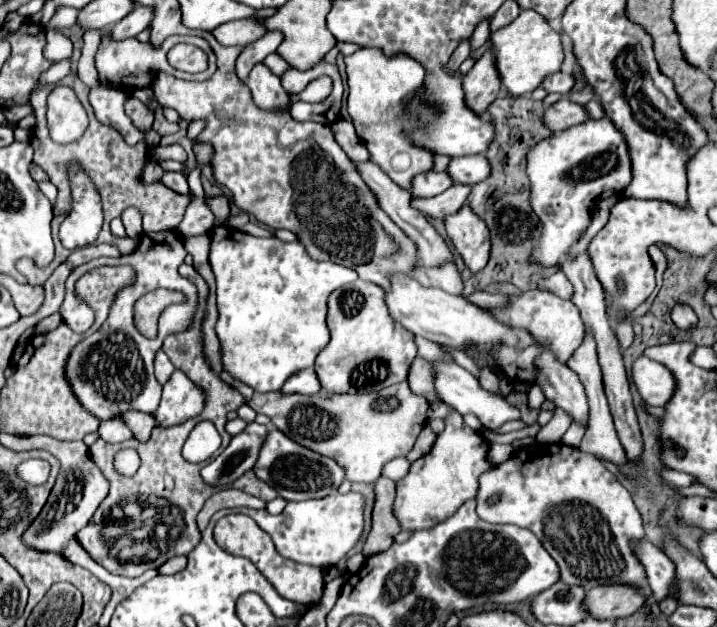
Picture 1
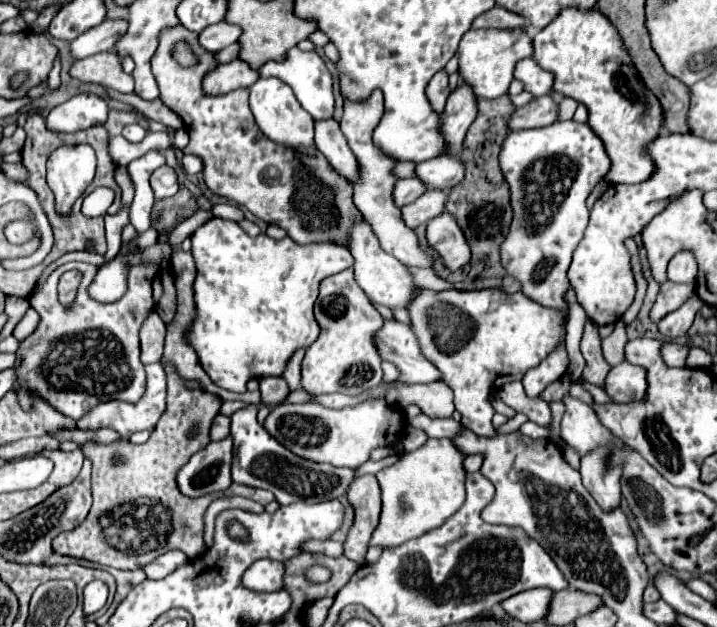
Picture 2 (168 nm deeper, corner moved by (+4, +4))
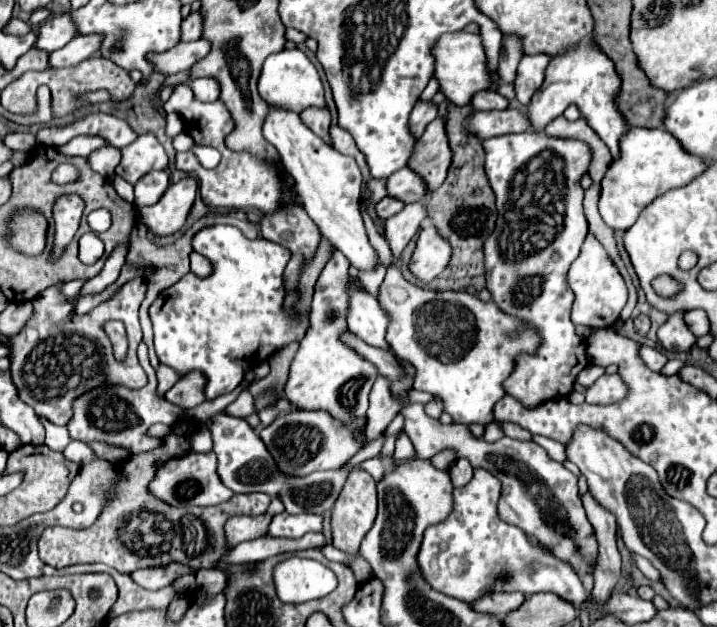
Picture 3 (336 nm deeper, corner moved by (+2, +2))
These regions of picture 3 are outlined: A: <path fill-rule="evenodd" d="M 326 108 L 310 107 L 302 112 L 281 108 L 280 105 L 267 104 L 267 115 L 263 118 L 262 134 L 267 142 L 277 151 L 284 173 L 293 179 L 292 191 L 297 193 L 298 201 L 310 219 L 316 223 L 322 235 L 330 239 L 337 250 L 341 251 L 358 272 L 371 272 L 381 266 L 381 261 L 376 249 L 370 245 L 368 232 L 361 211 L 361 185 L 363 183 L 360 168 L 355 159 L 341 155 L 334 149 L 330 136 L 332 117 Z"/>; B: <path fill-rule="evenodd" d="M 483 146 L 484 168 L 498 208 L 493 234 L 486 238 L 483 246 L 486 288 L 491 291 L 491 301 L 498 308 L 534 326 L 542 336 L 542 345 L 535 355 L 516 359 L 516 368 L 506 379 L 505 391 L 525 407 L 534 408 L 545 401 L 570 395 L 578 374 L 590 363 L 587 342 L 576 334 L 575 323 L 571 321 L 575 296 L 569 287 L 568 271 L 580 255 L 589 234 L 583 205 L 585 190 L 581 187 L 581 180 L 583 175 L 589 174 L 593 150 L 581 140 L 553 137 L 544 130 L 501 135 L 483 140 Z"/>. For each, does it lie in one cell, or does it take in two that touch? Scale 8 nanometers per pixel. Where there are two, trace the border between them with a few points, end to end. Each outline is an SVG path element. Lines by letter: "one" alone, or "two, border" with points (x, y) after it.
A: two, border (300, 112), (301, 120), (332, 146)
B: one

